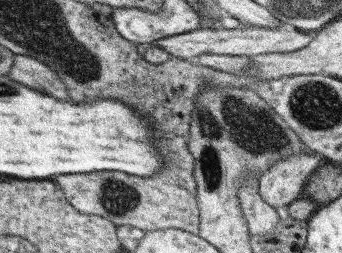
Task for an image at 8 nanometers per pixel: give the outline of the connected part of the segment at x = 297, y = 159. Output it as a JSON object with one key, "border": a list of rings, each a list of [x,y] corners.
{"border":[[[292,154],[276,160],[266,172],[260,174],[258,196],[270,206],[288,206],[302,198],[304,186],[314,170],[326,162],[320,154]]]}

